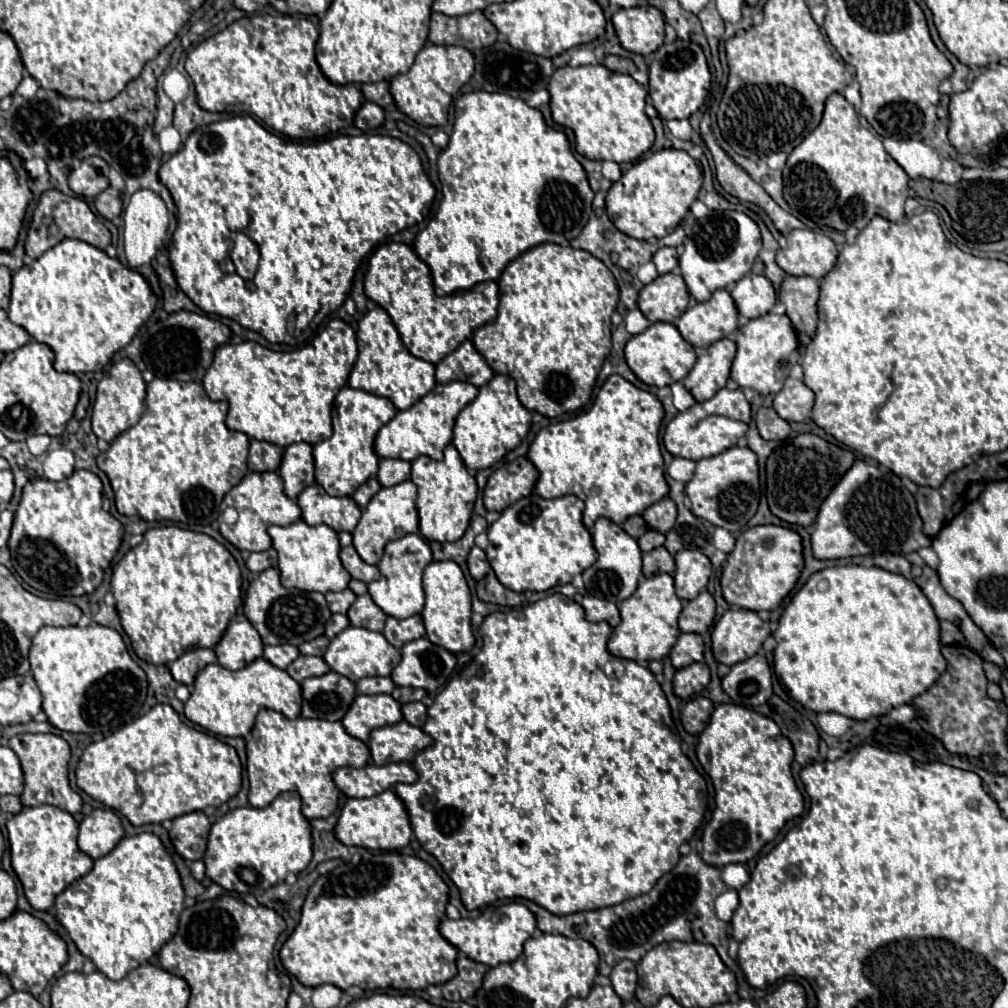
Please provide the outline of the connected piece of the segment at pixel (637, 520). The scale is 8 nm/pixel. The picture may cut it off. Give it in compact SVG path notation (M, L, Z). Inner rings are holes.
M634 515L634 517L626 519L624 525L622 525L622 529L624 529L630 537L634 537L634 539L638 539L640 535L644 535L644 533L648 531L648 527L646 527L646 523L644 523L644 519L642 519L640 515Z

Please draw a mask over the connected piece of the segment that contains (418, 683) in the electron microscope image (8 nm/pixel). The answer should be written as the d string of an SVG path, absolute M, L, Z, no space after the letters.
M420 637L402 647L402 661L394 667L390 679L400 687L420 687L430 693L444 687L452 677L456 657Z

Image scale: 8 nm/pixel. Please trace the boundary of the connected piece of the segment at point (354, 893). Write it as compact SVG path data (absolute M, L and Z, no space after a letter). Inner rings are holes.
M378 851L372 853L368 861L362 861L358 865L354 863L342 863L338 865L334 871L330 871L328 875L320 875L314 885L310 887L304 905L302 905L302 917L300 923L296 925L294 933L286 939L286 943L282 945L282 965L284 969L294 975L302 985L306 987L318 987L324 983L330 983L342 991L346 991L348 987L362 987L362 989L398 989L398 991L418 991L418 989L426 989L428 985L442 985L448 979L452 979L456 975L456 949L452 945L446 943L446 939L442 939L440 931L438 931L438 923L444 917L444 907L448 903L448 887L442 881L442 877L422 859L410 857L410 855L400 855L400 853L388 853L388 851Z

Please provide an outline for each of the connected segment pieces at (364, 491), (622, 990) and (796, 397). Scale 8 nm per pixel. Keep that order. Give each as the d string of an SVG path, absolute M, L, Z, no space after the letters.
M364 483L364 485L360 485L360 487L354 491L354 495L352 495L352 499L356 501L356 505L358 505L360 509L364 509L364 507L368 505L370 497L372 497L372 489L370 489L366 483Z
M622 959L614 965L612 973L610 973L610 983L616 991L616 995L622 1001L632 1001L634 999L634 989L638 985L638 977L636 977L636 965L628 959Z
M786 379L782 391L772 401L774 411L788 423L804 421L810 415L812 405L814 405L814 393L802 381L796 379Z

